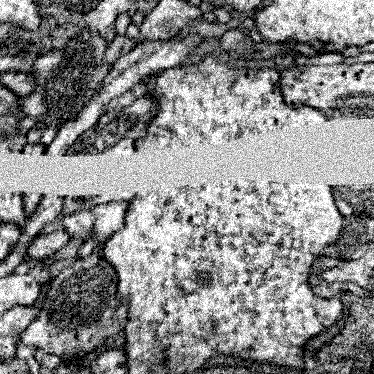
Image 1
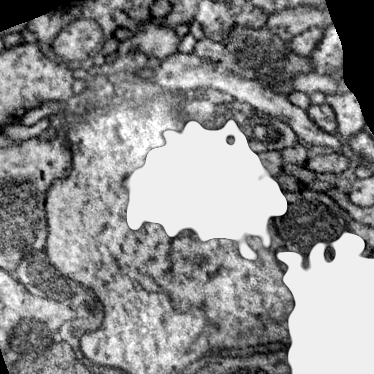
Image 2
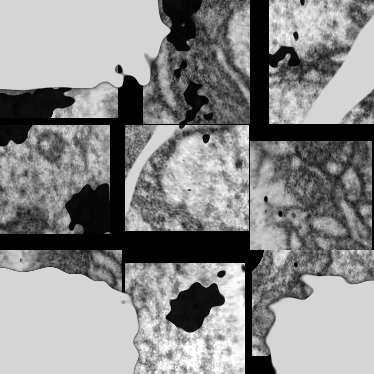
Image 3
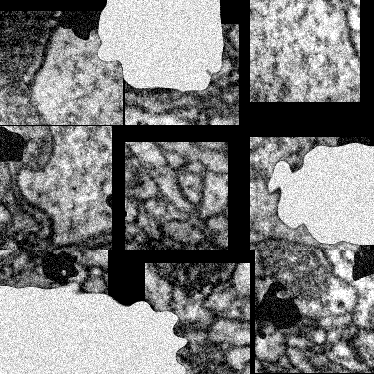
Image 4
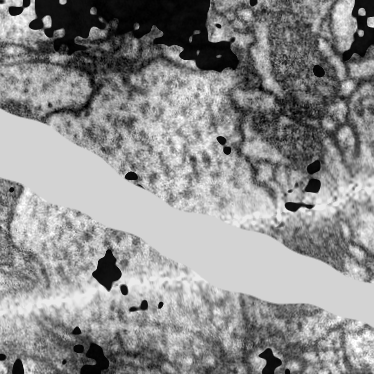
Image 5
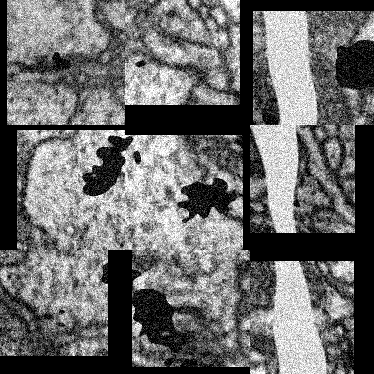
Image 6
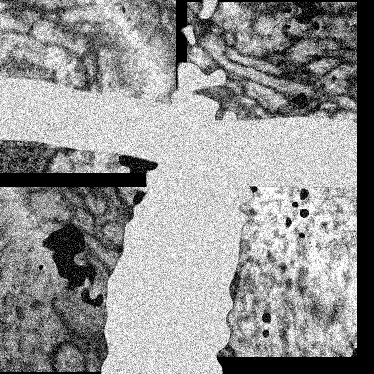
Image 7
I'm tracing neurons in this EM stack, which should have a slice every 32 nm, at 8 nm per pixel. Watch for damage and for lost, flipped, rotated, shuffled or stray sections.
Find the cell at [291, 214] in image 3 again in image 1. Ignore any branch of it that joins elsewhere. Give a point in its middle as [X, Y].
[82, 223]

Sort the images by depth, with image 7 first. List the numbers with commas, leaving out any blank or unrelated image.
7, 4, 2, 1, 6, 5, 3

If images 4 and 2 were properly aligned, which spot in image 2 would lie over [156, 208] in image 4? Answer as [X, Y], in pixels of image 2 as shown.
[297, 150]

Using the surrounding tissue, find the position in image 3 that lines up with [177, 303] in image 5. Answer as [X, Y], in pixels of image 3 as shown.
[56, 169]

